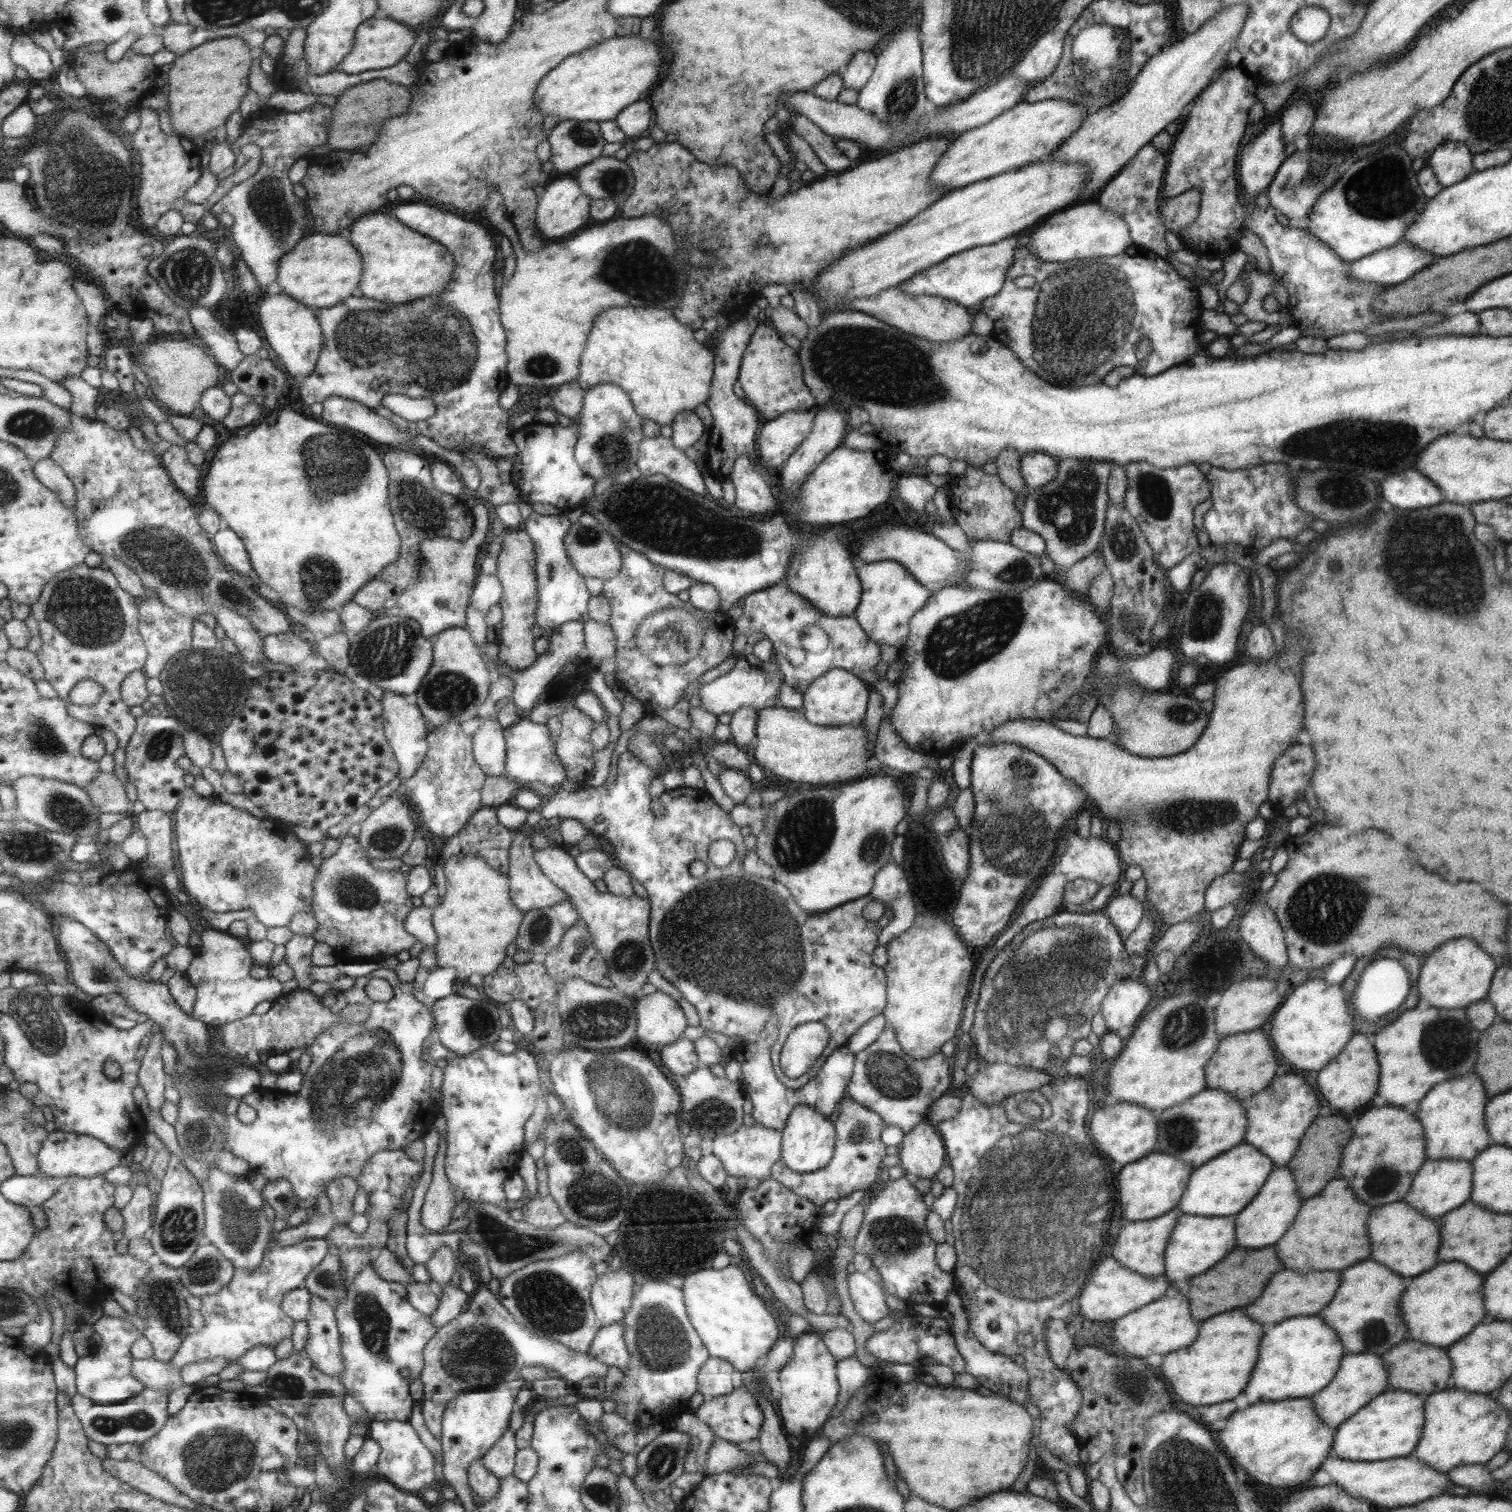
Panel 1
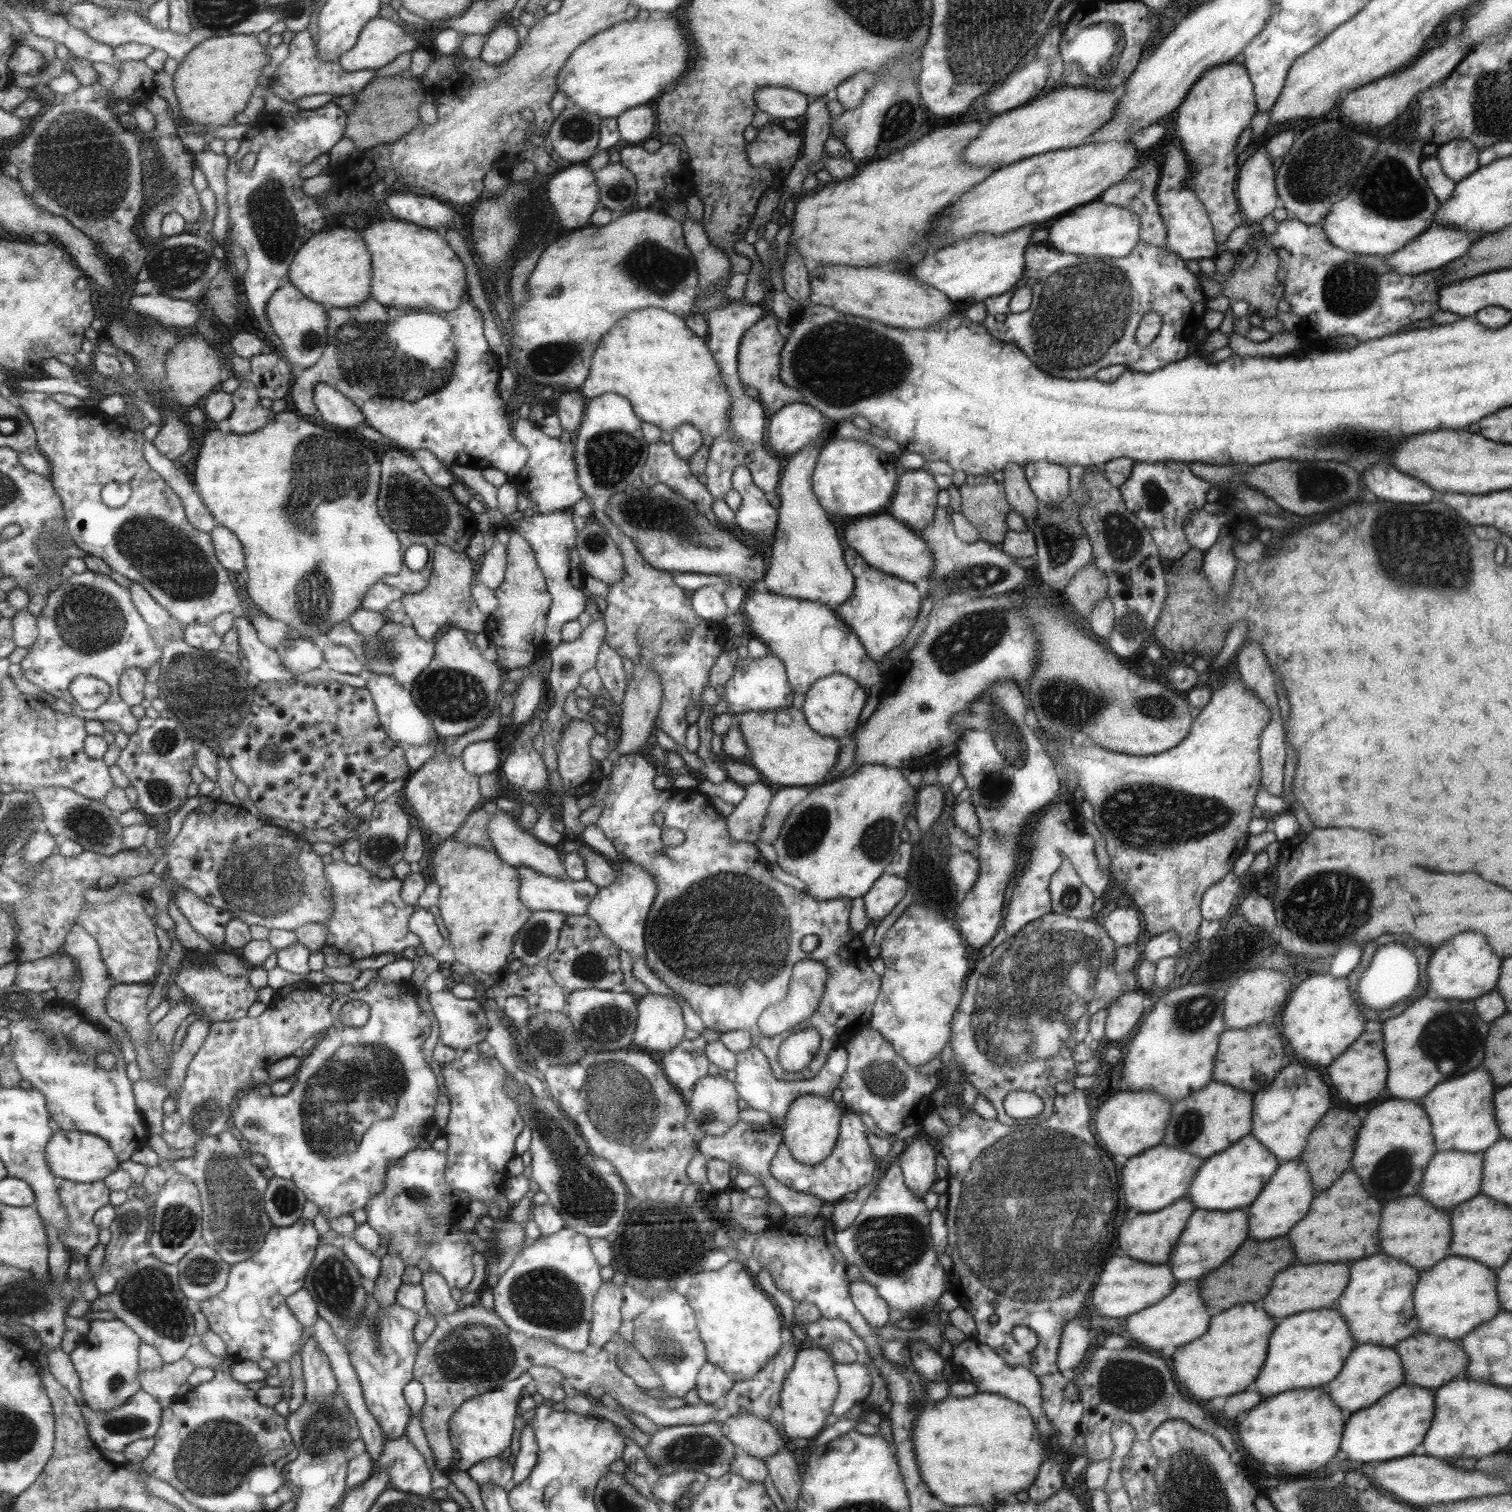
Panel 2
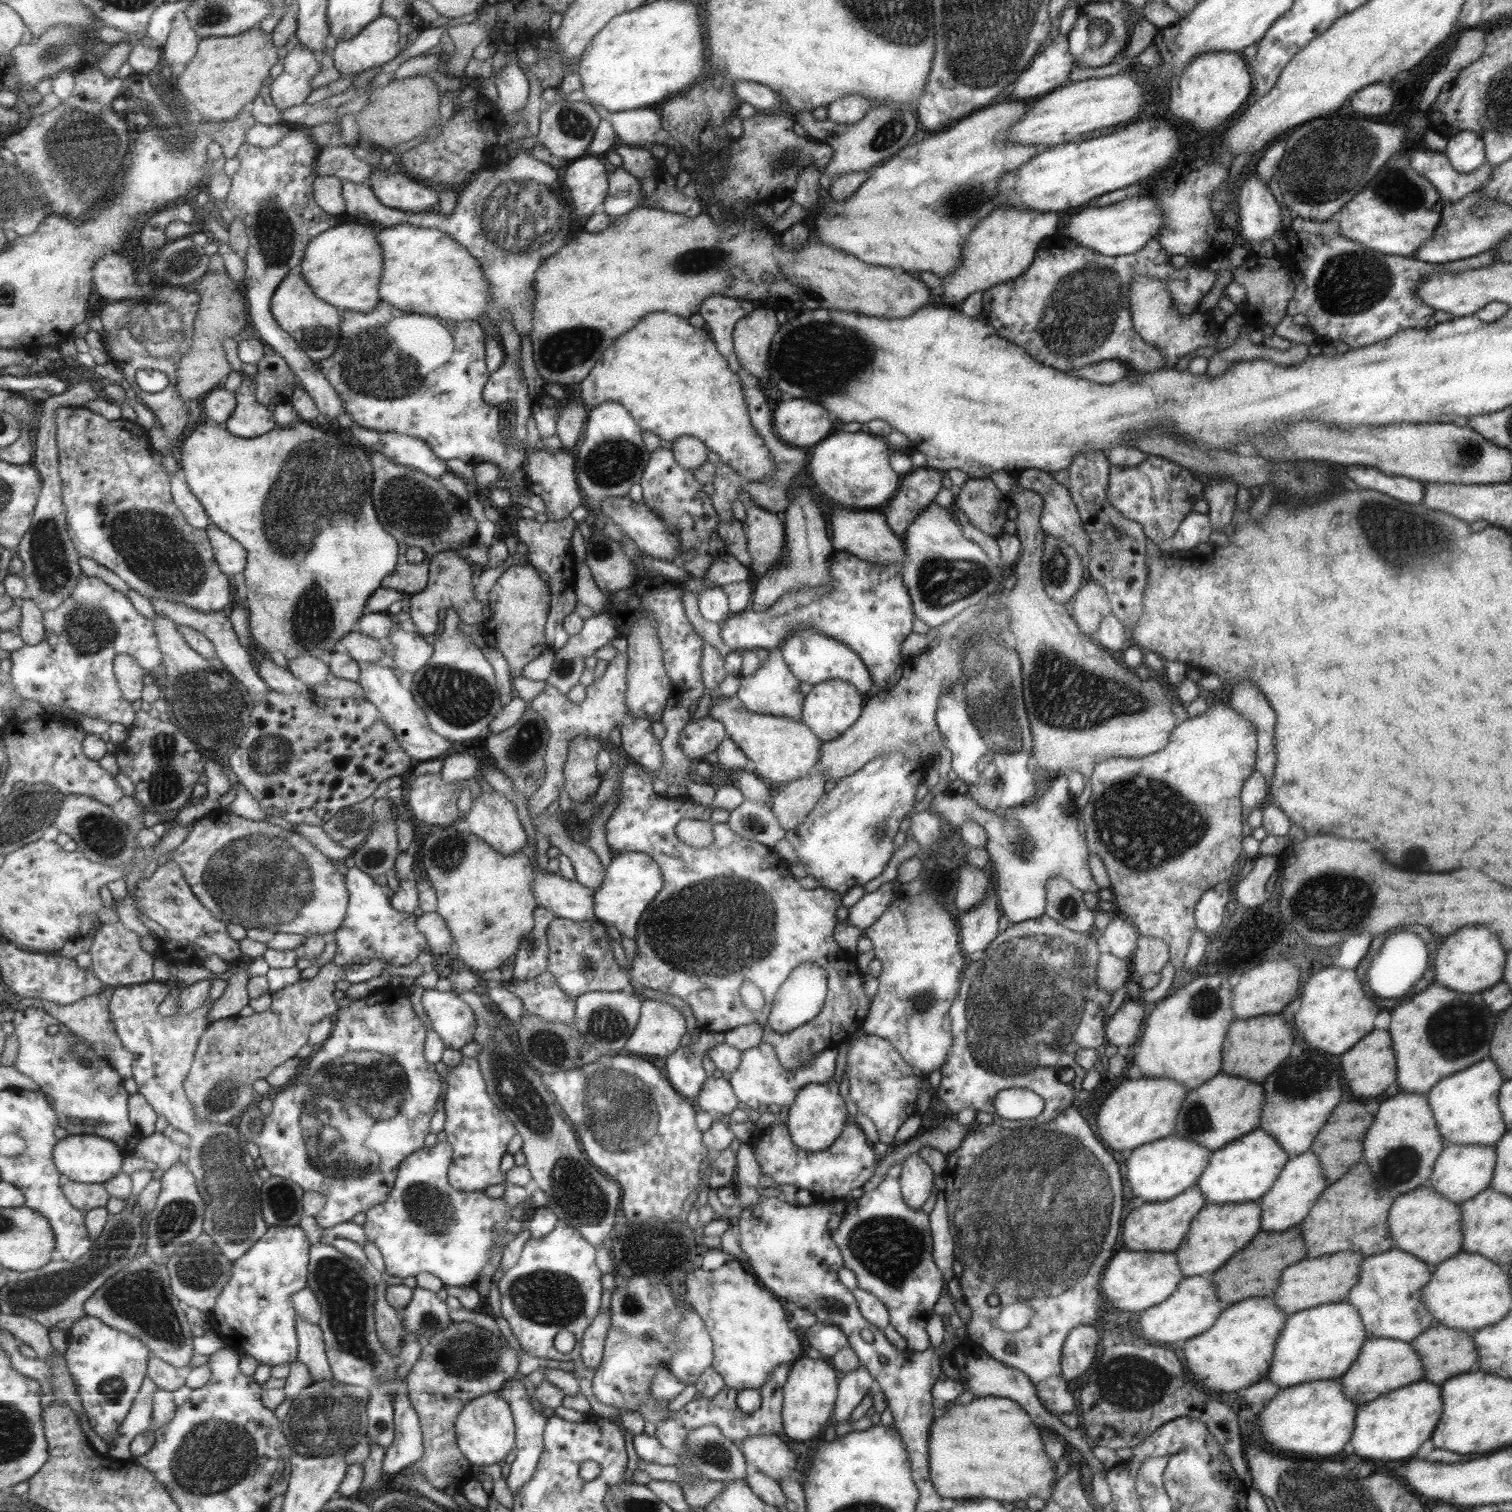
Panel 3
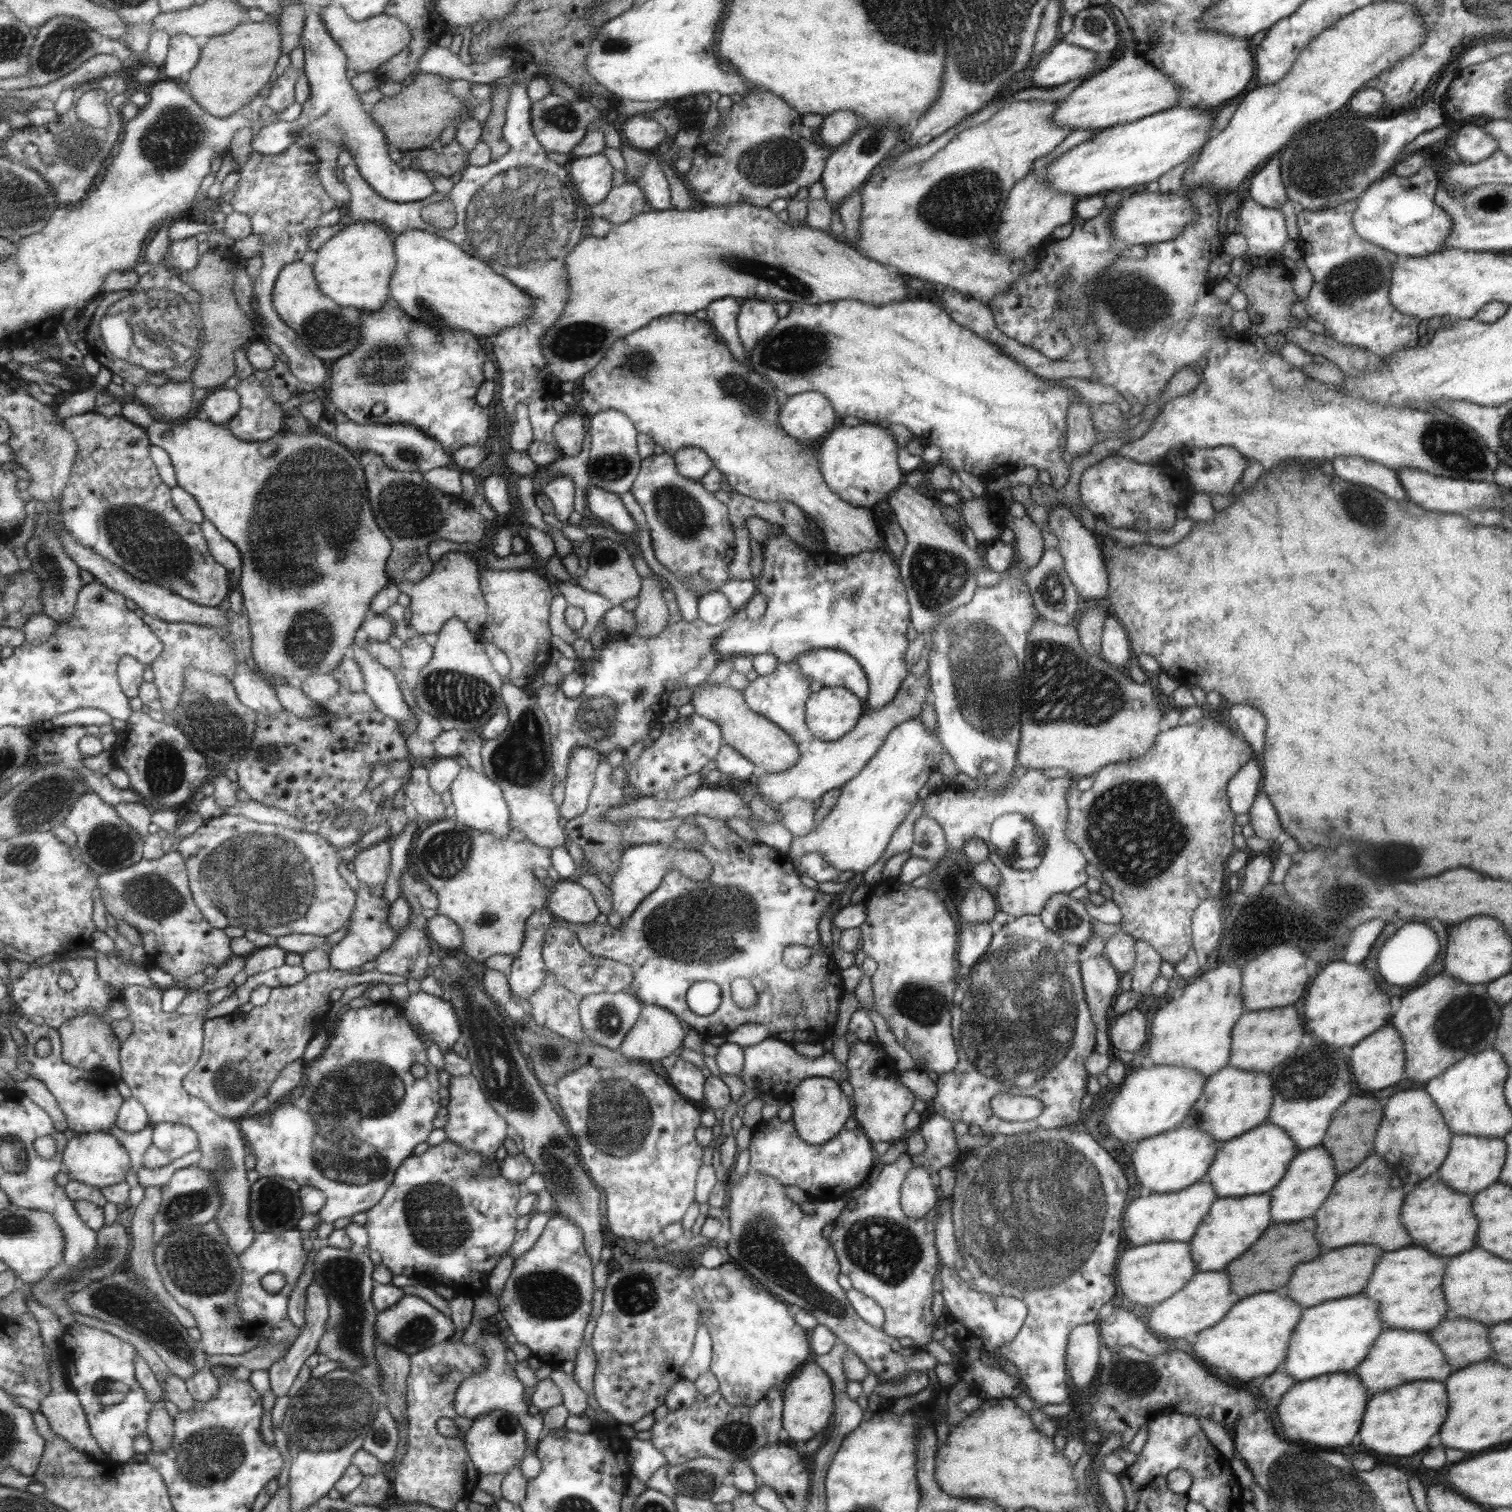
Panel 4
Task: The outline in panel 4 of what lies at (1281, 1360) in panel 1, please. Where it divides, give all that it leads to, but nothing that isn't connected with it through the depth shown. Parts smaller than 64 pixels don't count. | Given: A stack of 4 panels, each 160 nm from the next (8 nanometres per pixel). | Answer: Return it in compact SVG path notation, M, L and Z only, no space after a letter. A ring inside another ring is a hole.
M1363 1292L1339 1300L1327 1300L1319 1306L1302 1308L1281 1369L1295 1380L1303 1381L1325 1373L1353 1371L1367 1356L1382 1329L1379 1305L1365 1297Z

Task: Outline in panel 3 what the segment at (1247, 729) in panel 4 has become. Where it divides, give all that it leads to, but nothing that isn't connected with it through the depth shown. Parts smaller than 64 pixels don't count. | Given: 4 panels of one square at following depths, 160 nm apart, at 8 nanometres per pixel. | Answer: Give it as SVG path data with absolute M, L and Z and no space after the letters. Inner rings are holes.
M1242 680L1233 685L1228 705L1245 720L1248 720L1255 729L1256 750L1254 769L1265 778L1272 777L1275 764L1275 750L1273 744L1273 731L1275 726L1275 713L1260 690L1252 682Z

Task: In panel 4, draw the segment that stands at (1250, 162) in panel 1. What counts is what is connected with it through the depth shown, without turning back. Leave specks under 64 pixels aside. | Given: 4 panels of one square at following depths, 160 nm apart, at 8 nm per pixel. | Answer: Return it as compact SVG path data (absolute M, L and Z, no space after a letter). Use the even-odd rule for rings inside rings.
M1247 197L1239 210L1239 222L1233 226L1245 237L1247 256L1259 258L1273 250L1277 254L1287 242L1287 230L1283 213L1277 208L1263 208Z

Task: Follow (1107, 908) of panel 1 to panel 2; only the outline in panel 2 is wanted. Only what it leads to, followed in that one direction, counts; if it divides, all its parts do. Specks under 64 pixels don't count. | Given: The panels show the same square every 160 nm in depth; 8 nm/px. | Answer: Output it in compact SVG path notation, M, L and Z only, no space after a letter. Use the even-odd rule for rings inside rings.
M1115 907L1114 910L1100 919L1107 936L1113 941L1114 948L1129 946L1137 940L1141 926L1140 913L1134 907Z

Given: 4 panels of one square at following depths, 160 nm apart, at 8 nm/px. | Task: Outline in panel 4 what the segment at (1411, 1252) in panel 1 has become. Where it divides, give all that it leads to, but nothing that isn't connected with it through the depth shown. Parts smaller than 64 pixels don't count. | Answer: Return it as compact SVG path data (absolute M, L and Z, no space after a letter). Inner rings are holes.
M1436 1174L1424 1178L1405 1196L1401 1208L1401 1222L1411 1234L1415 1246L1425 1246L1439 1256L1455 1256L1467 1252L1475 1244L1477 1222L1471 1214L1471 1195L1451 1190Z

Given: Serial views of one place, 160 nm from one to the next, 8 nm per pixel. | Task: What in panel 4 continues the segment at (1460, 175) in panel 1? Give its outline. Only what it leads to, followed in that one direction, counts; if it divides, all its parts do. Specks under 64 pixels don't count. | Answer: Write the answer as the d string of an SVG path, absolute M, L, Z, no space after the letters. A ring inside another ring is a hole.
M1471 123L1461 126L1455 131L1452 146L1465 164L1476 164L1486 160L1498 149L1497 140L1488 135L1480 126Z

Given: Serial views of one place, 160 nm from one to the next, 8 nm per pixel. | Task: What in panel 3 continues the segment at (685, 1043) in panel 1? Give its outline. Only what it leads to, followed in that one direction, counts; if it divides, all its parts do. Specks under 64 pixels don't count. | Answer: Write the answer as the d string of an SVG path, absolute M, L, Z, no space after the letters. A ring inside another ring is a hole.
M700 1031L695 1043L689 1043L684 1048L679 1046L665 1058L667 1081L687 1100L694 1101L709 1078L702 1068L702 1059L713 1046L724 1042L725 1033Z

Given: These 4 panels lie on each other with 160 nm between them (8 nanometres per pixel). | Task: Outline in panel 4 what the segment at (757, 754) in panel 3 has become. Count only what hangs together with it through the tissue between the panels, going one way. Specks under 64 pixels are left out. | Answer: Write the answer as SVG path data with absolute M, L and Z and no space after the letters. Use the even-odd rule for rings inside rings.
M705 682L693 688L690 704L693 705L694 714L707 718L720 728L724 744L747 758L757 770L778 773L797 762L798 752L803 746L793 742L774 722L749 710L740 690L735 690L725 683L711 685Z

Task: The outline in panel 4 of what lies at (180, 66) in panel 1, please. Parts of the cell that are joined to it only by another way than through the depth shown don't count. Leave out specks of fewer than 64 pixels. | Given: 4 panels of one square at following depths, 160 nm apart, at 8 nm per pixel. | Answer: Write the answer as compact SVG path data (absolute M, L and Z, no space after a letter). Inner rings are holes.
M247 20L228 33L204 40L201 60L189 76L183 80L183 83L188 91L191 90L190 94L195 96L195 100L207 110L207 113L219 118L231 117L231 114L235 114L245 104L249 104L255 96L259 95L263 87L270 84L271 76L276 73L278 60L284 53L282 40L283 35L279 24Z

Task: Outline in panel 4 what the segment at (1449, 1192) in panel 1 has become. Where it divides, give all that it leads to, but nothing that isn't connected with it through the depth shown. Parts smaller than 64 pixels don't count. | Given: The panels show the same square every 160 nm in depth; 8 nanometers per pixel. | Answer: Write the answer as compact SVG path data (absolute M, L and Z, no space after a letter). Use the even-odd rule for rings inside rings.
M1452 1135L1447 1156L1443 1159L1436 1175L1451 1190L1473 1195L1498 1181L1505 1159L1506 1144L1503 1138Z

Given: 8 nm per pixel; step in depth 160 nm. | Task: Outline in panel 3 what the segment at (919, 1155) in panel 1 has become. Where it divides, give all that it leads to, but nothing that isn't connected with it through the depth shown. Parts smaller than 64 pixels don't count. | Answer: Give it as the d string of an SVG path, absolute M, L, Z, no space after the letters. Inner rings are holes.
M912 1153L902 1162L899 1187L903 1203L912 1209L921 1209L923 1203L934 1193L931 1167L918 1153Z

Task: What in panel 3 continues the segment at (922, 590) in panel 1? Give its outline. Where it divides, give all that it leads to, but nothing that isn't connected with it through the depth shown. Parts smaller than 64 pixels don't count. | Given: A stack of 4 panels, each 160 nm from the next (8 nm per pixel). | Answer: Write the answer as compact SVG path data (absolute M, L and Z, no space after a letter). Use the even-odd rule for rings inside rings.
M834 550L828 558L829 582L828 586L817 586L817 588L805 588L789 590L783 594L773 606L769 606L763 612L745 610L730 616L720 624L719 637L729 651L752 651L762 649L767 652L779 649L783 639L793 635L799 629L811 629L825 637L835 639L855 652L867 667L872 678L872 689L870 696L887 692L899 679L901 665L905 660L899 653L901 643L905 637L912 632L911 622L914 619L913 607L907 589L902 584L902 571L895 563L881 566L869 562L848 553L847 551Z

